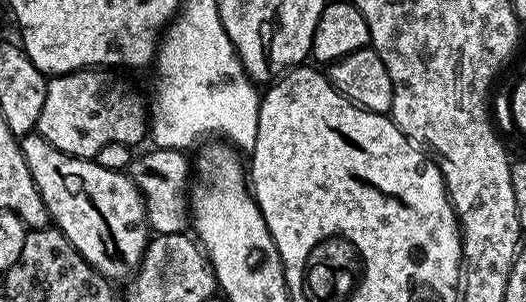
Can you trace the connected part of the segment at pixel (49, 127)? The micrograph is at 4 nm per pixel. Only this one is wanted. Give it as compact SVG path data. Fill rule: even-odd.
M85 69L72 71L69 75L54 75L48 79L46 105L42 105L38 135L52 147L57 147L60 155L71 155L78 159L95 160L96 155L111 143L136 145L146 135L146 103L144 99L123 79L123 74L108 69Z

